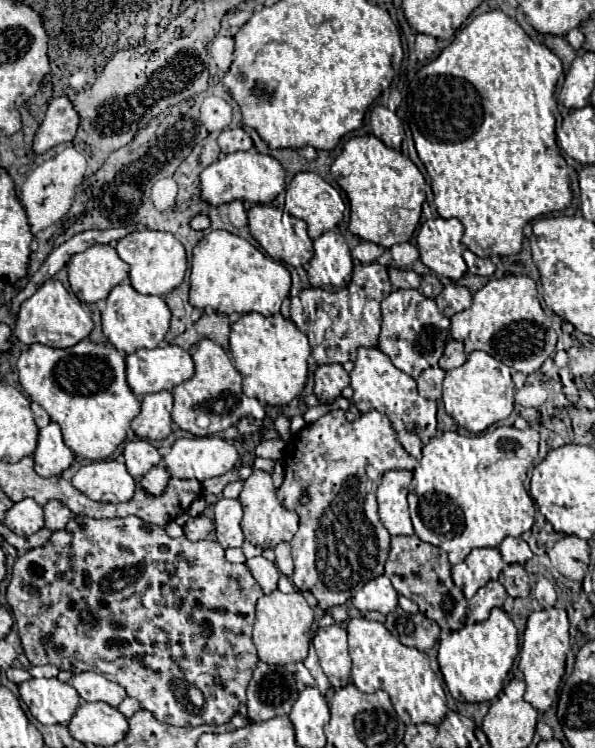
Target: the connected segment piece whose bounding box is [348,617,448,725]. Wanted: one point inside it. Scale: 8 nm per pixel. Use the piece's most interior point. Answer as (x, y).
(379, 661)

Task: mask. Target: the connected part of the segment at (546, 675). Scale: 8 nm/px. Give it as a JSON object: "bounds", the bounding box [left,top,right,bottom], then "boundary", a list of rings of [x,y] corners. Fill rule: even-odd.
{"bounds":[518,607,571,711],"boundary":[[[560,607],[542,609],[542,611],[536,611],[528,617],[522,651],[519,652],[518,669],[524,673],[524,681],[526,681],[524,699],[536,711],[546,711],[556,699],[558,685],[560,685],[562,675],[564,675],[568,651],[571,650],[568,625],[570,623],[566,617],[566,609],[560,609]]]}

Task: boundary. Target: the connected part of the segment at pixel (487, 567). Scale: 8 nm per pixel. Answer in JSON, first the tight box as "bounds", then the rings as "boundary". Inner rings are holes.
{"bounds":[452,549,504,599],"boundary":[[[474,549],[462,563],[452,565],[452,581],[462,589],[466,599],[470,599],[482,585],[498,579],[504,569],[504,561],[498,549]]]}

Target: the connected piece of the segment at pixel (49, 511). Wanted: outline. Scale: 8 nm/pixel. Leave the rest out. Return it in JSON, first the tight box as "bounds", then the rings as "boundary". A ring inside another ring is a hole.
{"bounds":[44,501,72,531],"boundary":[[[48,501],[44,505],[44,515],[46,515],[46,527],[50,531],[64,529],[66,523],[72,519],[72,511],[60,501]]]}

